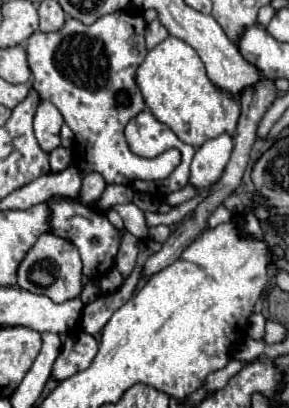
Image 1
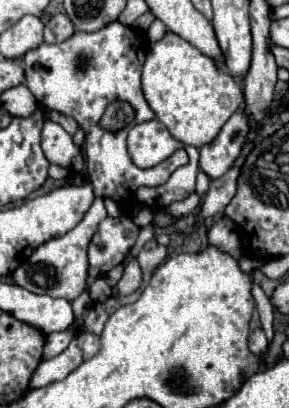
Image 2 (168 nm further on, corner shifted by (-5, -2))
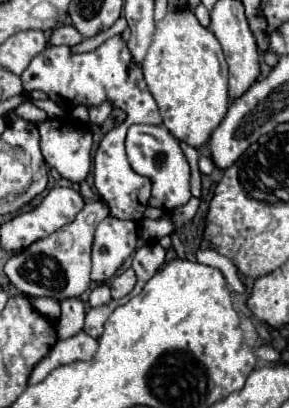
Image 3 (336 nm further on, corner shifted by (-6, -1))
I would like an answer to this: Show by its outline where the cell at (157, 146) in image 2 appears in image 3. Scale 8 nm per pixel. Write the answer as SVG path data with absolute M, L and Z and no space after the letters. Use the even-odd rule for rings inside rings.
M131 125L127 131L125 147L127 147L127 157L129 157L133 171L151 179L151 185L153 185L151 199L149 199L151 207L159 207L169 213L171 209L177 209L191 199L191 189L187 189L189 163L179 147L179 141L167 131L167 127L163 127L163 125Z

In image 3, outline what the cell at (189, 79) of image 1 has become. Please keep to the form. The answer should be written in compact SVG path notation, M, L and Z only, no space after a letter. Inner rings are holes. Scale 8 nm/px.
M169 11L165 15L165 19L157 23L153 43L143 59L143 75L145 75L151 95L155 97L155 101L159 105L163 125L171 131L171 135L191 147L197 147L197 149L203 147L207 143L209 135L213 133L213 129L219 127L219 123L223 121L223 117L227 115L227 109L229 109L227 63L225 63L217 37L209 29L201 27L191 11L181 11L181 13Z

